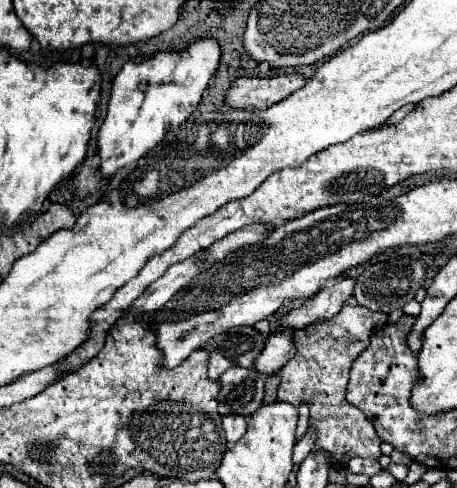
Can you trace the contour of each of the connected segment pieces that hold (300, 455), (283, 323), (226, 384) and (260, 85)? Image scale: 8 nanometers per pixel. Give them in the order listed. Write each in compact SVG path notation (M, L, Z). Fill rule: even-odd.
M309 429L307 435L293 447L293 463L295 463L295 465L301 465L301 463L303 463L303 459L311 453L313 443L315 443L315 431Z
M343 277L335 279L333 285L321 289L311 299L305 299L303 303L285 311L277 321L277 329L281 329L281 327L305 329L317 321L331 319L351 297L353 287L355 287L353 279L343 279Z
M231 367L221 379L221 391L217 395L219 415L253 415L263 401L263 377L255 369Z
M299 73L277 77L239 77L225 93L225 101L233 109L263 111L273 103L289 97L293 91L305 85L305 77Z

